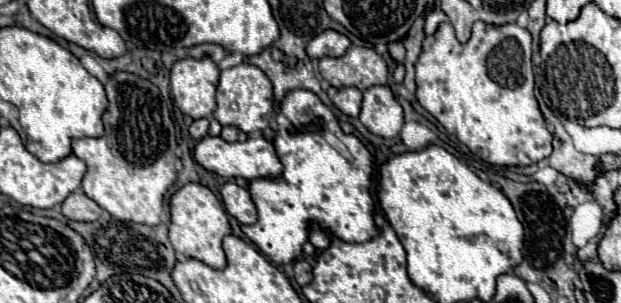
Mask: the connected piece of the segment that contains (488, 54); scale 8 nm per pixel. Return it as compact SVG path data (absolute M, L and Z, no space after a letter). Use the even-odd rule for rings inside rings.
M450 22L440 24L432 38L424 40L422 54L416 62L416 98L424 110L428 110L450 134L470 148L476 156L498 166L530 166L552 154L552 132L546 126L538 100L534 98L534 74L532 74L532 36L528 30L516 24L486 24L476 22L472 36L466 44L460 44L454 36Z

